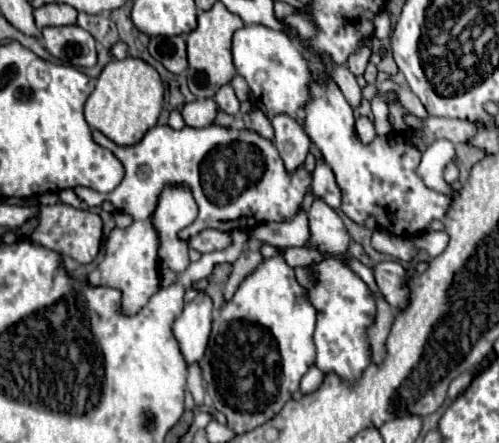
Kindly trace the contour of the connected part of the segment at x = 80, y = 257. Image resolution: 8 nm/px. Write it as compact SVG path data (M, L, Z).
M58 202L54 206L40 206L38 218L40 218L40 224L30 236L30 240L34 244L62 252L62 254L74 258L78 264L90 264L96 260L96 256L100 252L102 228L104 228L104 222L98 214L88 212L88 210L78 210L78 208L72 208L68 204Z

